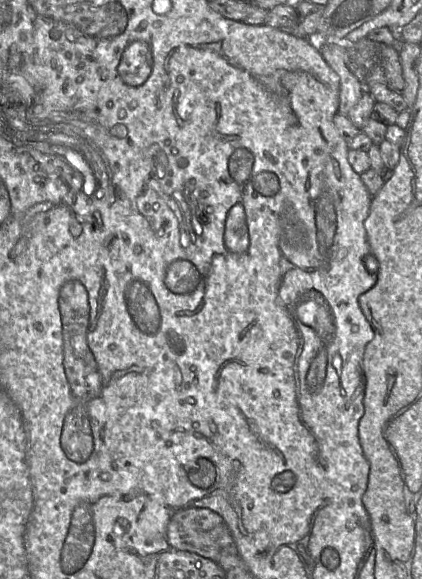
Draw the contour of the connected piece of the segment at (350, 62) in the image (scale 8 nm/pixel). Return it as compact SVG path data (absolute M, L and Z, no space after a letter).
M364 37L354 43L346 43L345 40L345 50L347 67L365 88L374 84L383 84L391 90L400 93L403 91L405 80L398 46L388 46Z

